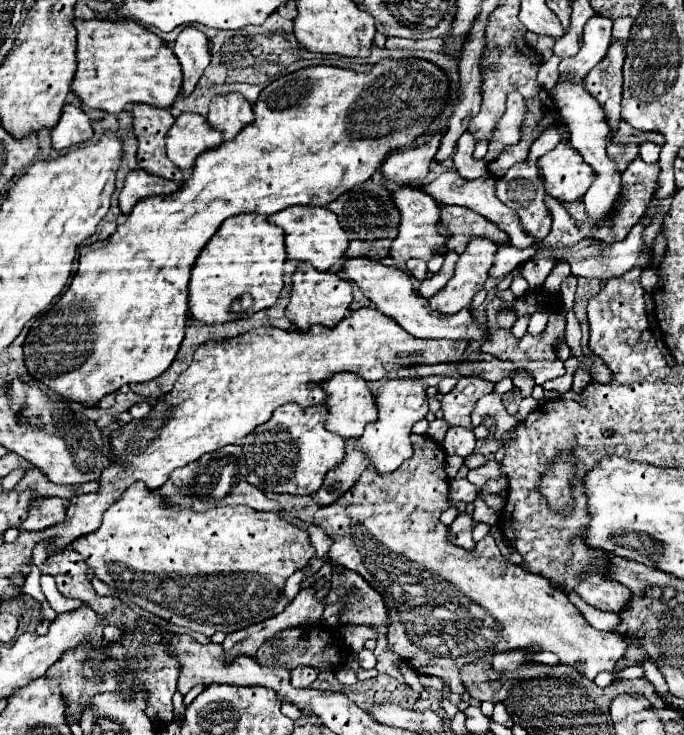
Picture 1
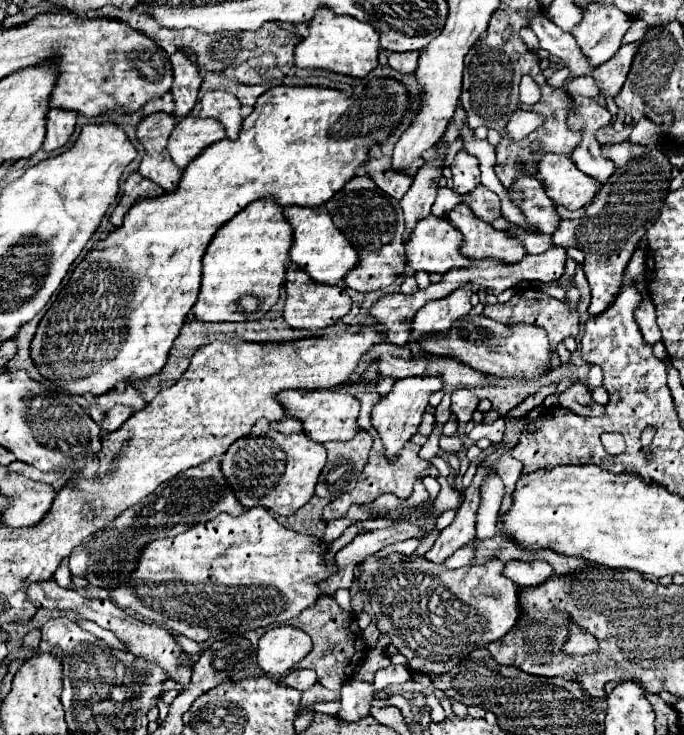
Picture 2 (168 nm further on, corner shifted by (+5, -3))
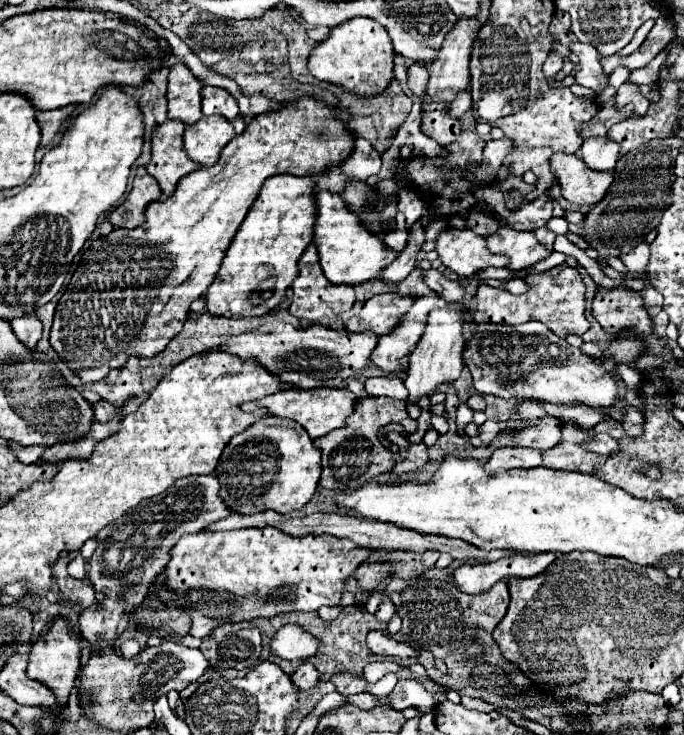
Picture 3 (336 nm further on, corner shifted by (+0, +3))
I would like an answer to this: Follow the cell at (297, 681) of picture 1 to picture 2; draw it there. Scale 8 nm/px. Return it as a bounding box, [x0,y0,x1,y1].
[284,670,316,690]

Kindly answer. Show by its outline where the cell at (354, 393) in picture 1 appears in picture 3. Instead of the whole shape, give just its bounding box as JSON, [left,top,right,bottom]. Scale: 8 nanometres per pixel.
[243,388,357,438]

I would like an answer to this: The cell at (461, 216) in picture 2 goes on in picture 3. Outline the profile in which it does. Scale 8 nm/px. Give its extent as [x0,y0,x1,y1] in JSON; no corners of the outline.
[485,226,551,270]

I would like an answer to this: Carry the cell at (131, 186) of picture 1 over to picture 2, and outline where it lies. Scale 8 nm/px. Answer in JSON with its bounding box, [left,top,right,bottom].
[110,172,164,226]

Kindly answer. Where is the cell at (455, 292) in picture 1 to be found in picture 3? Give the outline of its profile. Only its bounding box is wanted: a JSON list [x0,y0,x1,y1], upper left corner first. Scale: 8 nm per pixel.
[405,304,463,402]

